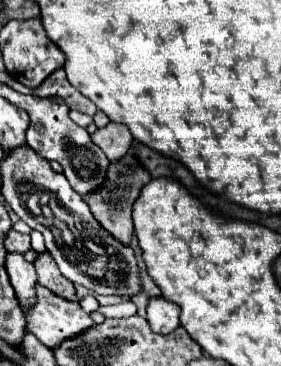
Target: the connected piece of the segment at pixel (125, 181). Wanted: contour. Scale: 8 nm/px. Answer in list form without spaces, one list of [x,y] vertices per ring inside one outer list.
[[[133,141],[127,155],[121,157],[119,161],[111,161],[105,183],[95,191],[89,193],[85,199],[85,203],[89,205],[89,209],[93,211],[93,217],[101,223],[101,227],[105,231],[109,231],[119,243],[131,245],[131,237],[133,237],[133,221],[131,221],[131,207],[135,203],[135,199],[139,197],[141,187],[151,179],[149,171],[145,171],[145,167],[141,167],[141,163],[137,163],[137,155],[133,155],[133,147],[139,147],[139,141]]]

